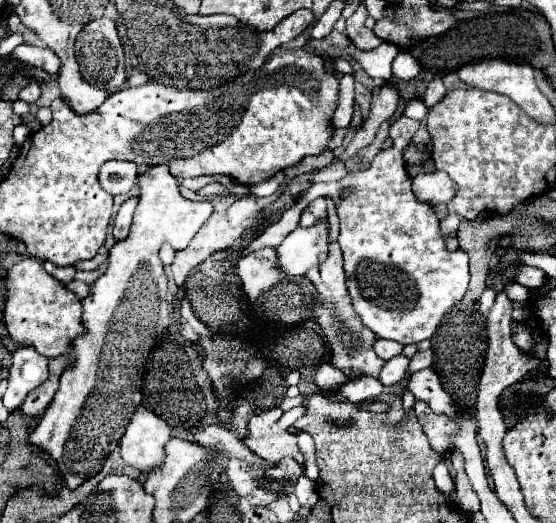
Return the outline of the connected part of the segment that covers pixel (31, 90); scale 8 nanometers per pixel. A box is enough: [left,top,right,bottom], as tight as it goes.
[19,83,41,103]

